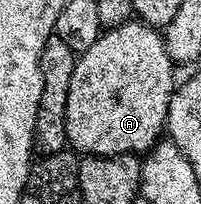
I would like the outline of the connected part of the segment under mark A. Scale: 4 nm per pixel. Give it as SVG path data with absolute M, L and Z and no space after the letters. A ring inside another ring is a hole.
M129 20L120 26L105 29L94 41L94 44L77 57L74 64L74 76L70 76L70 93L66 95L66 136L68 137L68 146L80 156L90 154L135 154L143 156L147 154L157 142L161 141L166 130L168 109L170 108L170 100L174 89L172 69L174 69L172 57L166 52L163 33L157 27L147 26L145 22L139 20Z

